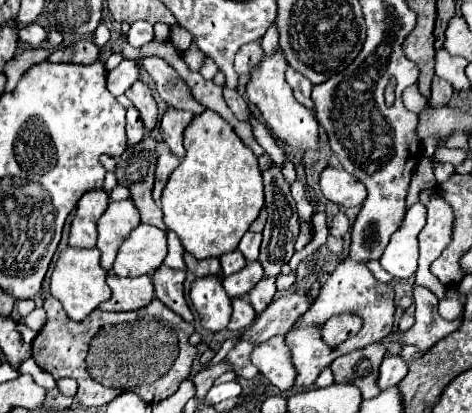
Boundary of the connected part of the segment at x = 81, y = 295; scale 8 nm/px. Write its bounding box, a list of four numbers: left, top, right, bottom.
[49,246,111,320]

